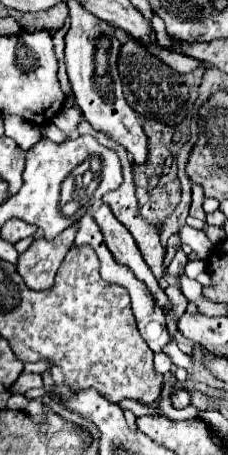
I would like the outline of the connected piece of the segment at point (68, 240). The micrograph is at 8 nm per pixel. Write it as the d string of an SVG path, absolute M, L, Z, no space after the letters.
M72 225L52 241L38 237L18 257L16 269L30 289L42 291L42 289L50 289L54 285L54 275L56 275L60 263L64 261L66 253L70 251L70 247L74 245L76 231L78 231L78 227Z

